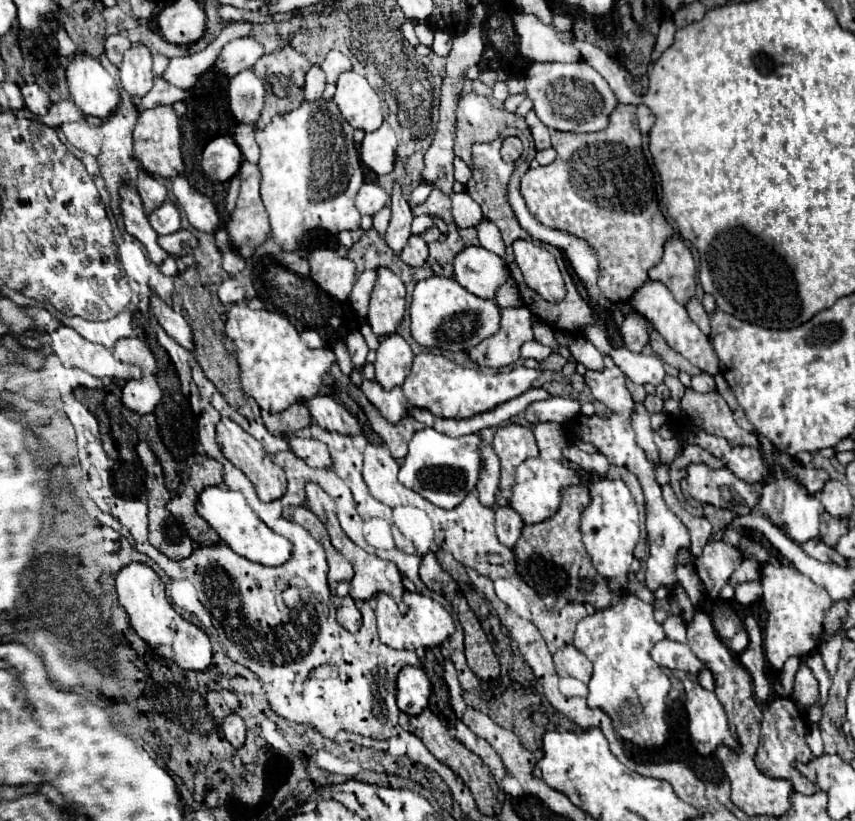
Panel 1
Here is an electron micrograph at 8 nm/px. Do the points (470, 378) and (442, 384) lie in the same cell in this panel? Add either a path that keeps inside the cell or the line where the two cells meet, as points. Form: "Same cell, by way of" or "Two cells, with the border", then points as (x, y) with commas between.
Same cell, by way of (449, 395)

